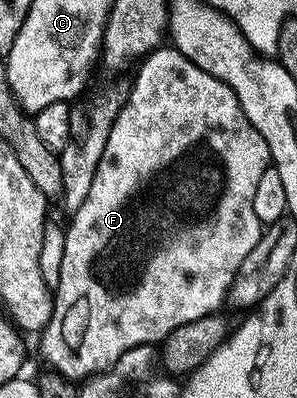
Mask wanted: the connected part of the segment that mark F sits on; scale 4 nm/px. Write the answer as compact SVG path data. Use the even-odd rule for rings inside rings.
M160 46L153 52L142 57L139 73L133 77L130 92L122 110L117 114L113 122L112 130L109 131L108 142L105 143L105 152L97 165L97 172L93 177L93 186L81 203L79 209L70 217L71 225L65 228L65 255L61 262L61 278L53 288L53 307L51 317L41 335L38 337L39 348L43 356L48 360L50 367L61 373L67 380L82 382L96 372L103 372L111 367L121 354L133 350L142 344L158 345L167 335L173 333L179 326L187 322L194 322L199 318L218 313L221 305L227 299L227 290L234 282L238 268L241 266L249 252L258 244L262 238L265 226L257 218L253 211L253 193L257 190L257 181L261 174L265 174L267 168L272 167L269 146L265 146L265 138L261 134L256 136L169 136L169 116L183 116L183 106L201 106L203 98L197 98L195 84L189 86L187 80L181 80L181 70L189 72L189 66L181 64L181 60L175 60L179 51L173 46Z

